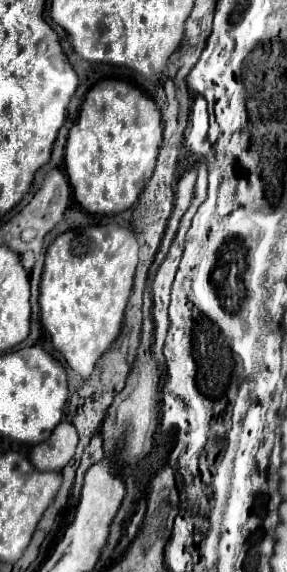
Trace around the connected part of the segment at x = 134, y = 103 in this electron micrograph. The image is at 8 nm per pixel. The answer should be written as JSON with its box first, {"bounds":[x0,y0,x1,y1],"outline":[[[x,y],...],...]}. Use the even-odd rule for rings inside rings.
{"bounds":[65,79,161,215],"outline":[[[101,79],[87,91],[65,147],[73,197],[89,213],[113,215],[129,209],[153,175],[159,145],[161,113],[153,99],[127,81]]]}

